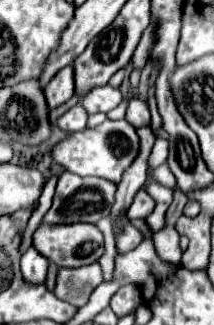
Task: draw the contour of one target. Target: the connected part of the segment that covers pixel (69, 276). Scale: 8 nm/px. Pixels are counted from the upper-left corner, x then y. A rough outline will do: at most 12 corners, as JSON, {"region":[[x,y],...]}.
{"region":[[101,266],[59,268],[55,296],[85,306],[103,282]]}

